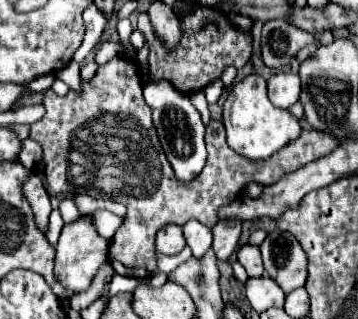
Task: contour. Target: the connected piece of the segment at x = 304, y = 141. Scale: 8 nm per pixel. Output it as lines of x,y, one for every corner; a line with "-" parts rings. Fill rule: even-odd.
116,56
106,66
100,66
94,78
88,82
82,80
80,92
70,90
66,96
58,96
50,88
44,92
42,104
46,114
30,126
30,140
38,142
44,152
34,172
42,178
48,194
106,196
126,206
124,224
110,240
108,262
116,274
130,278
154,274
154,238
164,224
184,226
188,220
196,218
212,228
218,222
218,210
238,200
248,182
258,182
262,186
274,184
284,174
330,154
338,146
336,138
330,134
308,130
276,152
276,156
250,162
232,152
226,144
222,122
210,120
206,126
206,166
194,180
184,184
176,180
158,142
150,116
152,110
142,96
142,74
136,62

